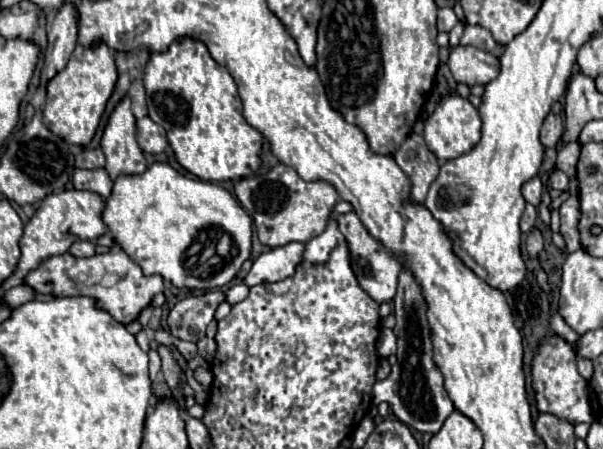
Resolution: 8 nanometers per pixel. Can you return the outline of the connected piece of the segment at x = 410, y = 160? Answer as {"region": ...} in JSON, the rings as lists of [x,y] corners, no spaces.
{"region":[[[411,134],[409,140],[405,140],[405,144],[395,152],[393,158],[411,182],[409,202],[423,206],[429,186],[433,184],[433,180],[437,180],[439,172],[437,156],[433,156],[433,152],[427,148],[423,136]]]}

